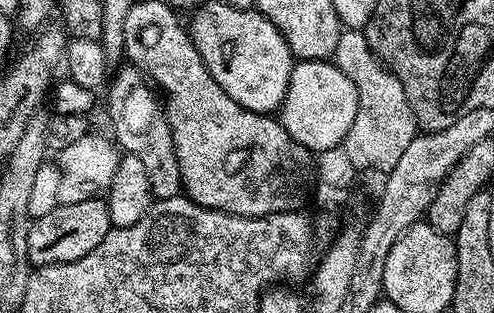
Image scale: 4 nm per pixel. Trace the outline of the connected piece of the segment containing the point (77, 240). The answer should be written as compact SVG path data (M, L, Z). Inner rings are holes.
M104 199L87 202L58 203L49 214L34 219L27 234L27 250L29 263L33 266L75 262L98 246L107 237L111 225L109 222L109 206Z

